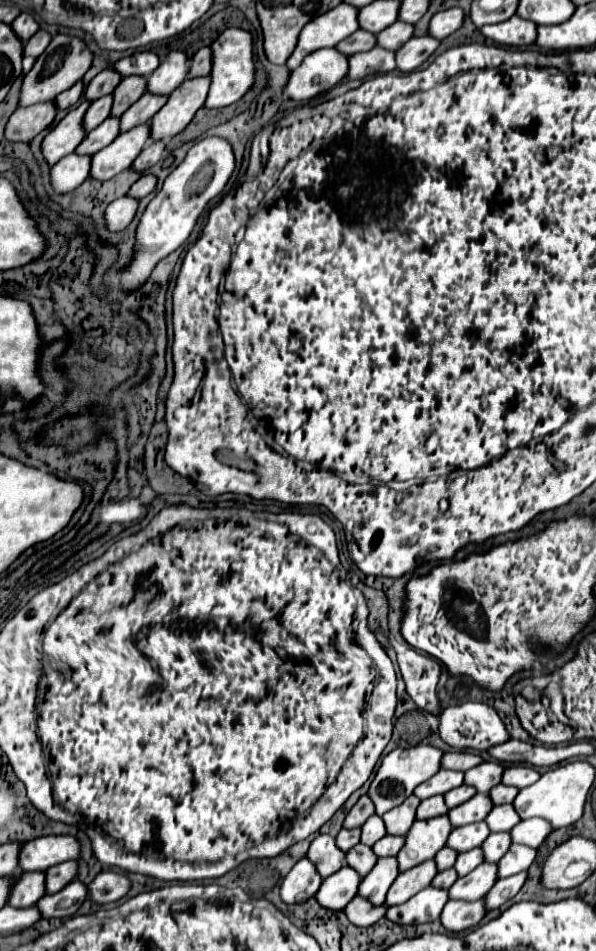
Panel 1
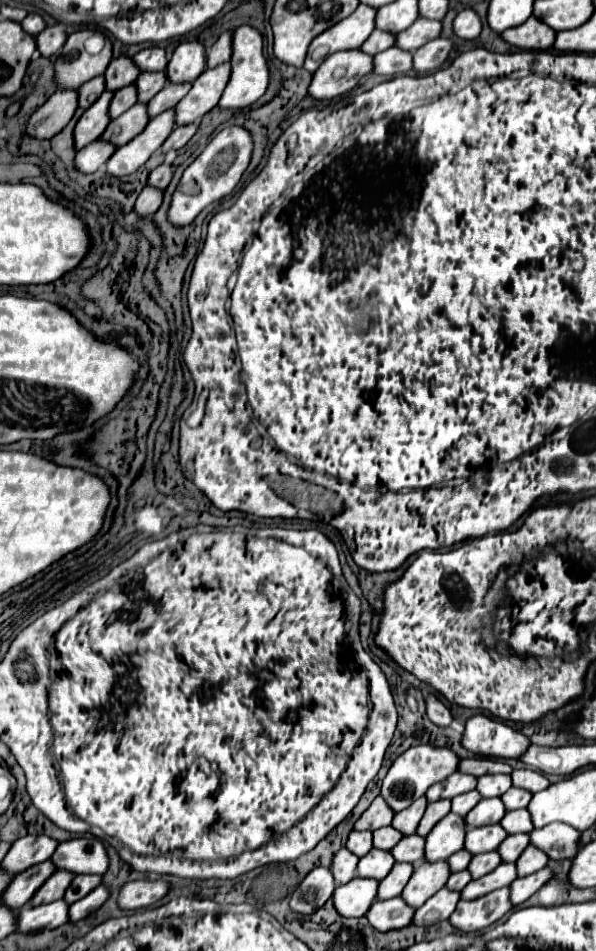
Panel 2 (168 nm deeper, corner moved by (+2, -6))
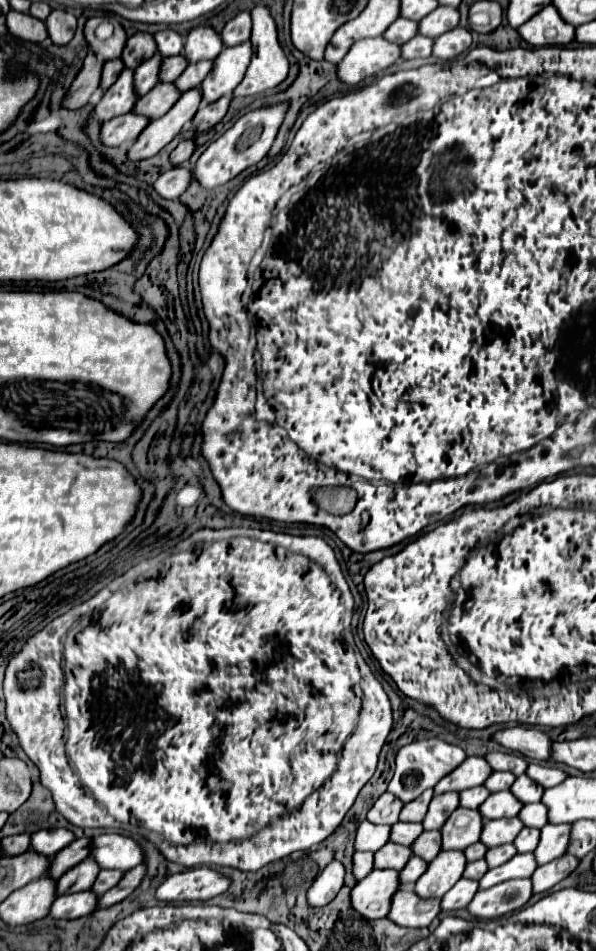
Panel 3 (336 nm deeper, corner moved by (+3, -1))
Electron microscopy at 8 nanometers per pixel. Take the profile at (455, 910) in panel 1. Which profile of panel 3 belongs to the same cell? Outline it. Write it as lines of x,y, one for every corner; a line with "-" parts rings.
509,880
489,890
479,890
467,906
467,912
479,920
493,920
511,914
531,898
531,880

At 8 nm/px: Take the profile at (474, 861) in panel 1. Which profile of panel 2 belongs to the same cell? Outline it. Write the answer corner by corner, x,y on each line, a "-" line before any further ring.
498,851
480,853
480,855
474,855
474,859
470,861
468,871
472,873
472,879
478,879
478,877
484,877
484,875
488,875
490,871
494,871
500,863
502,863
502,857
500,857

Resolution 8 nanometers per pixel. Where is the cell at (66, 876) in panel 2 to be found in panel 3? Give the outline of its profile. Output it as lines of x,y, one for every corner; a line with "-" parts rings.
85,858
85,862
79,862
77,866
67,870
57,880
57,896
89,890
93,880
97,878
97,874
99,874
99,866
95,864
95,860
93,858

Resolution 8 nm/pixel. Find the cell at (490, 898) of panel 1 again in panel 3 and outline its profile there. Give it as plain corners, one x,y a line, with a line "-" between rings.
563,854
561,858
555,858
553,862
549,864
543,864
539,866
533,876
531,876
531,882
533,882
533,892
539,894
539,892
545,892
549,888
553,888
557,882
561,882
567,874
571,874
575,868
577,868
579,860
571,854

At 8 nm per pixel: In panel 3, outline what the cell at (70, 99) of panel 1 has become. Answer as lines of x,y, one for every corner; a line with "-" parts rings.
115,58
115,60
105,62
105,66
103,66
103,70
101,70
101,86
99,86
99,88
105,92
105,90
117,80
117,76
119,76
121,70
123,70
121,58

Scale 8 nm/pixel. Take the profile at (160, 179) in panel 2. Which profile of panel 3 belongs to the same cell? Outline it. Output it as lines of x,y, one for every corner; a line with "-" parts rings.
181,140
179,146
171,152
171,164
173,164
173,166
179,166
179,164
183,164
185,160
189,160
189,156
193,154
193,148
195,148
193,140

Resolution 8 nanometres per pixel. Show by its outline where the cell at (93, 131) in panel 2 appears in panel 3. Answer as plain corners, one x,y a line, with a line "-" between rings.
123,70
117,78
117,82
105,92
101,102
95,106
93,114
103,124
115,116
127,114
137,100
137,94
133,90
133,70

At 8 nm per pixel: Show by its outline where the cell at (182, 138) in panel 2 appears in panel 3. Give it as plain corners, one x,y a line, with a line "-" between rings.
225,96
225,98
219,98
217,102
211,102
207,106
201,106
197,110
197,114
193,116
193,120
191,120
191,128
195,132
203,132
203,130
213,128
225,116
227,106
229,106
229,100
231,100
231,96

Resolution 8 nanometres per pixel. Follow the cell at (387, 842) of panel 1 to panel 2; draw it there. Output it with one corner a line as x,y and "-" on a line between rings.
408,835
404,837
394,849
392,855
396,861
408,861
408,863
422,863
424,861
424,837
420,835

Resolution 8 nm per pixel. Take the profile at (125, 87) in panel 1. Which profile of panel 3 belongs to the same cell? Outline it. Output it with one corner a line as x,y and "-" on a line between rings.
183,56
163,58
159,70
159,82
175,82
185,68
187,68
187,60

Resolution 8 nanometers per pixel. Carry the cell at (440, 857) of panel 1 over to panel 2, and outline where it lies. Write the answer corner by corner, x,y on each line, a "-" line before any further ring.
462,849
462,851
454,853
454,855
448,859
448,863
450,863
450,869
452,869
452,871
462,871
462,869
468,867
470,859
472,859
472,853
466,851
466,849

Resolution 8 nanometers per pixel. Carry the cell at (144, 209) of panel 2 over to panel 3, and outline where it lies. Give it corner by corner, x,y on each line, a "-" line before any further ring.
171,168
167,172
163,172
155,182
153,182
153,188
155,192
161,196
161,198
167,198
167,200
177,200
179,194
185,192
187,184
189,184
189,178
191,174
183,168

